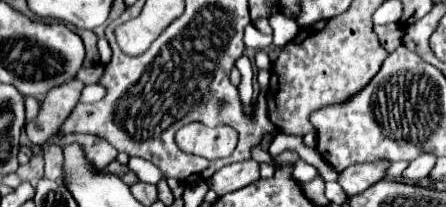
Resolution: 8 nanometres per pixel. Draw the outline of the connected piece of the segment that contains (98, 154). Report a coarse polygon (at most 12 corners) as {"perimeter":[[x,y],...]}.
{"perimeter":[[70,134],[60,146],[82,144],[88,162],[106,168],[118,154],[102,138]]}

